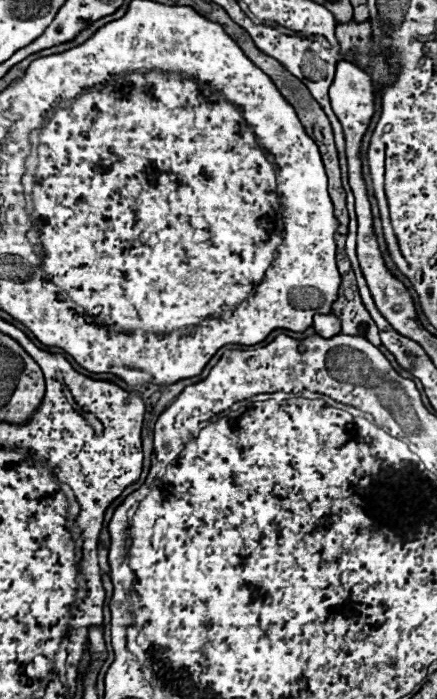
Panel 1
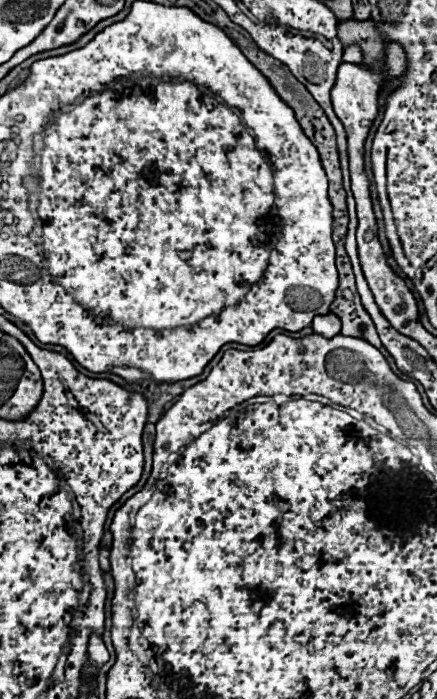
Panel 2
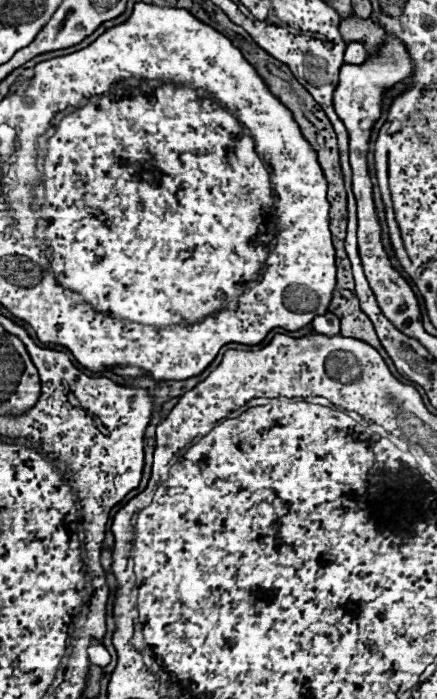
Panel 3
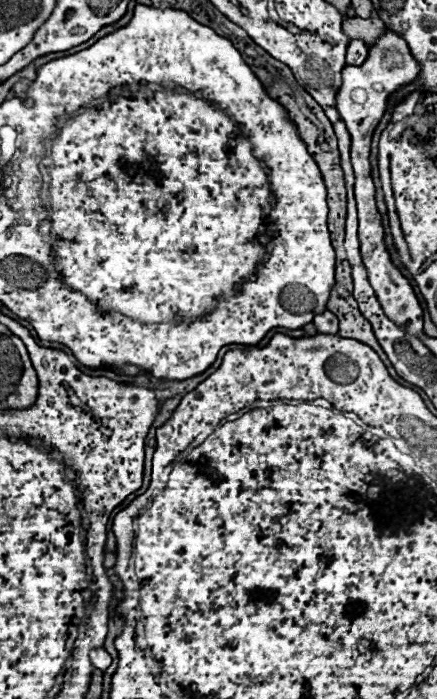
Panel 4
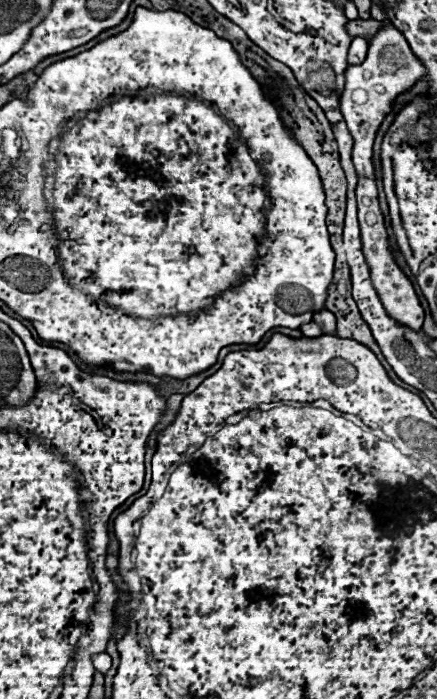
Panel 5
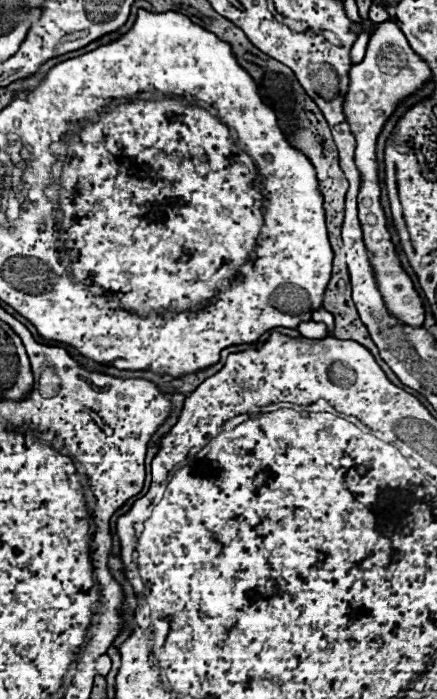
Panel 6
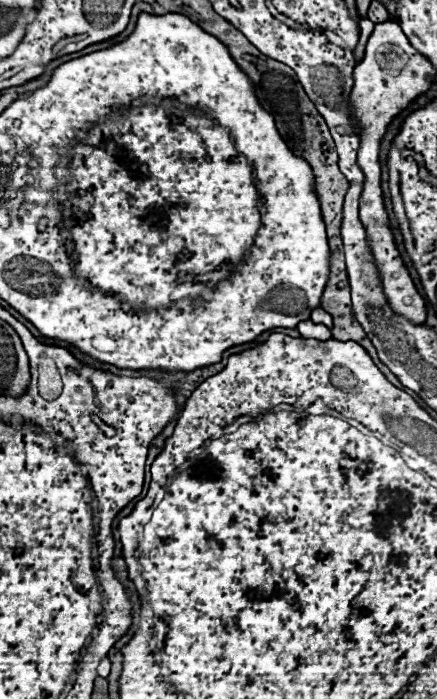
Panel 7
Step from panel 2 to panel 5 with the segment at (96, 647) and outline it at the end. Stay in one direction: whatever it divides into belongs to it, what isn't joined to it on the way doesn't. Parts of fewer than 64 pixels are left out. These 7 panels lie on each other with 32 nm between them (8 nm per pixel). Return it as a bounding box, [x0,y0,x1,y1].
[92,652,112,675]

